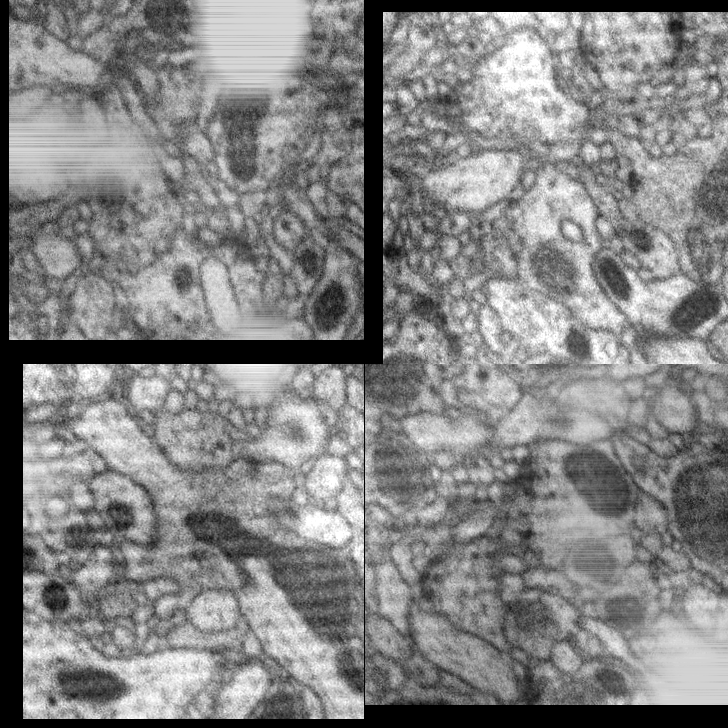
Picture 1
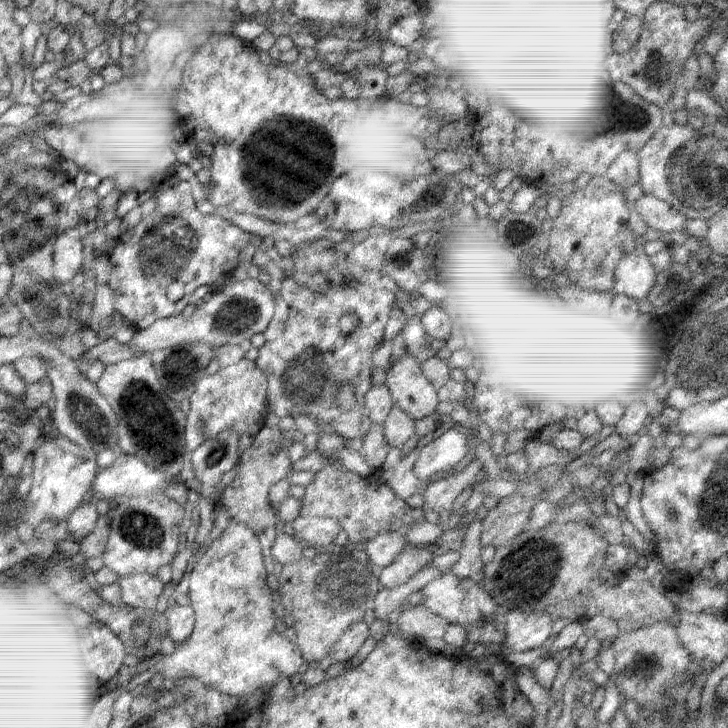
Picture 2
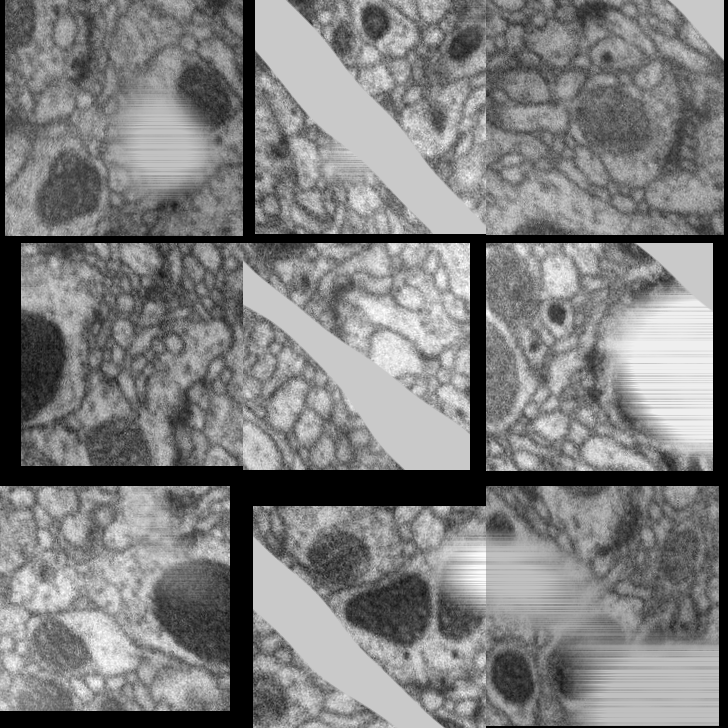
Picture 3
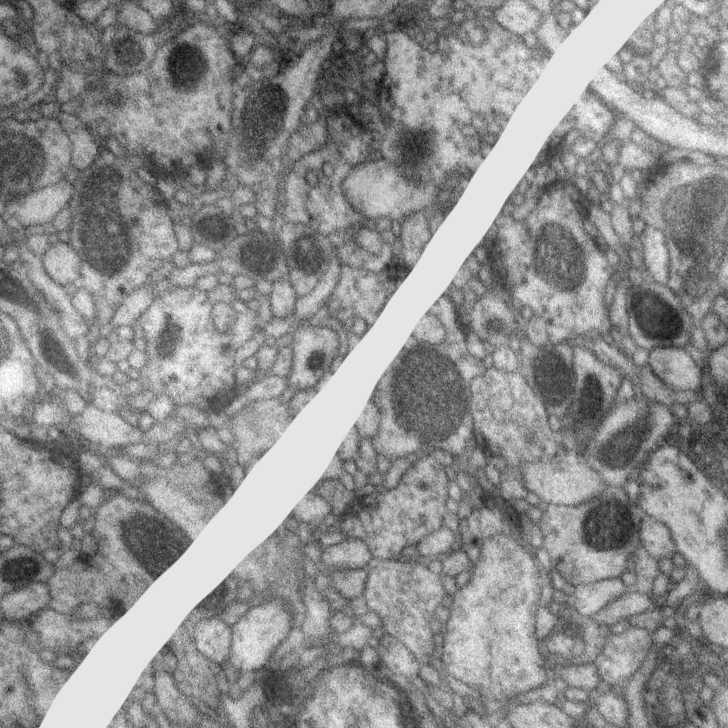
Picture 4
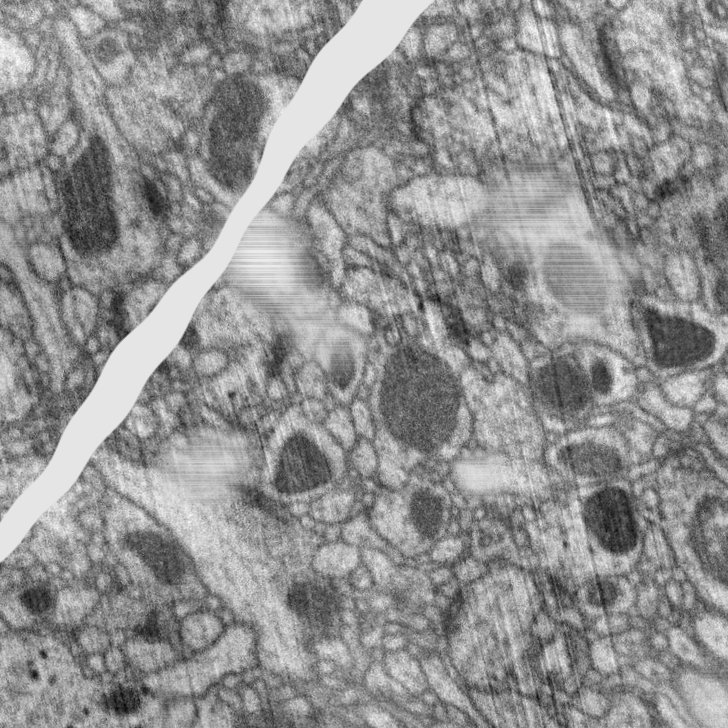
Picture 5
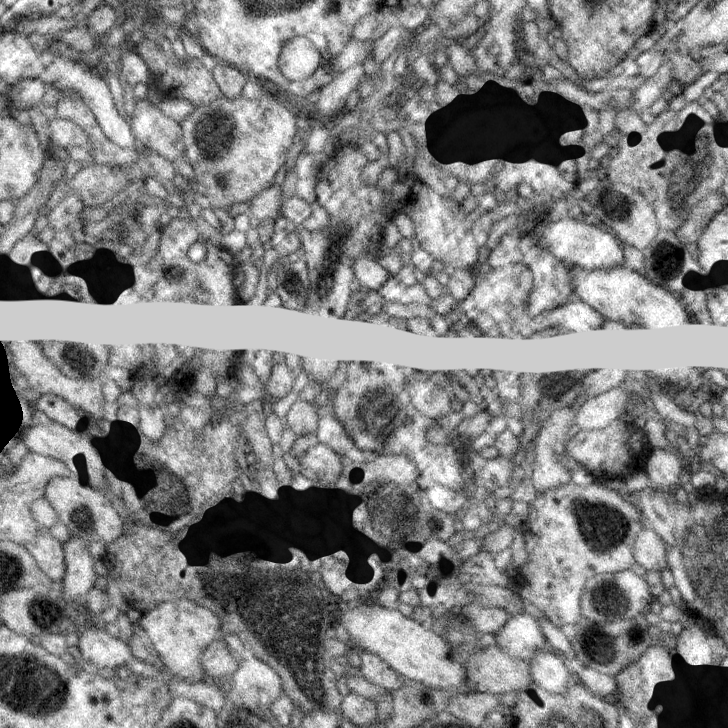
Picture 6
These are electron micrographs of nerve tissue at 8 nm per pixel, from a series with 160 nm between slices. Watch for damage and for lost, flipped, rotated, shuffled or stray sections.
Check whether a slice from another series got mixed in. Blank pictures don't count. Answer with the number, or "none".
none

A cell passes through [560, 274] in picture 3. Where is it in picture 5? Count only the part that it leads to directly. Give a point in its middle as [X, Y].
[47, 260]

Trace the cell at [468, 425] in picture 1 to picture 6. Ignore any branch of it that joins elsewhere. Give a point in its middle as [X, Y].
[392, 468]

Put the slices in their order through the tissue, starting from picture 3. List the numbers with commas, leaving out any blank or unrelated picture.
3, 2, 4, 5, 1, 6

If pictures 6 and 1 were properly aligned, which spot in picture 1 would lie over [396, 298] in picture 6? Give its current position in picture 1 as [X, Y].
[415, 322]

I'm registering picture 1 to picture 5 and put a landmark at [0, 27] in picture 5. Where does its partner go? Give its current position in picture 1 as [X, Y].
[30, 19]

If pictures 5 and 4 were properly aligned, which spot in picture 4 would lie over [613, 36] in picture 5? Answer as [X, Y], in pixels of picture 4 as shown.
[569, 2]

